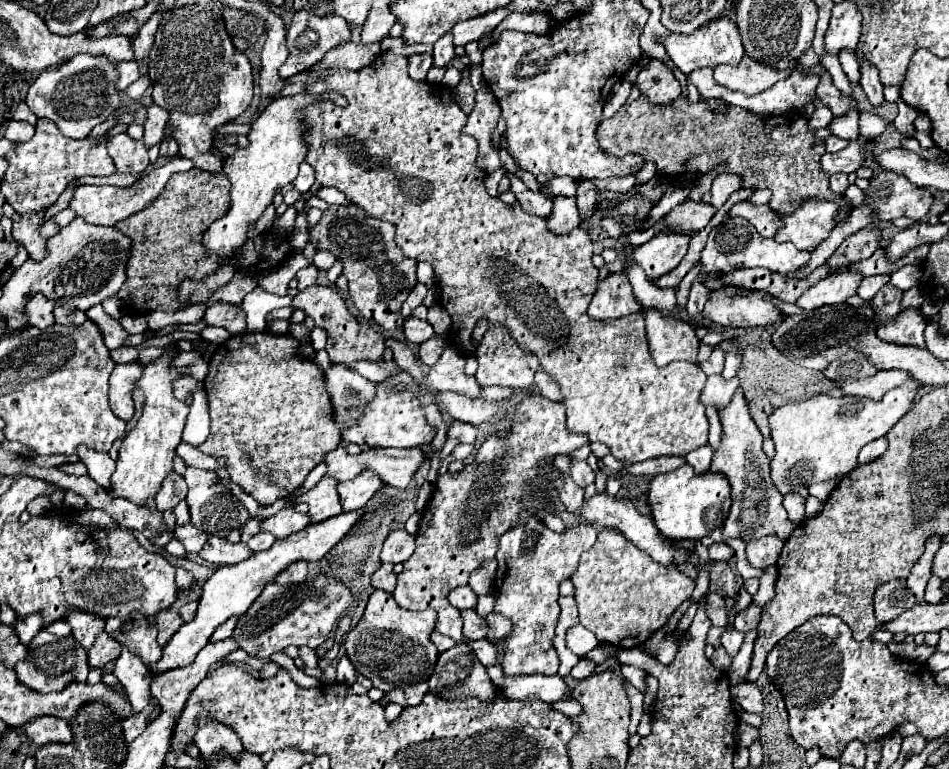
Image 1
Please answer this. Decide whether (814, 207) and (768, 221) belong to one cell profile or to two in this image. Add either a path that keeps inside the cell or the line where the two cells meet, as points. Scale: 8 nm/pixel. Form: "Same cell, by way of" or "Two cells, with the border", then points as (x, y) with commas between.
Two cells, with the border (773, 210), (778, 215), (779, 221), (781, 221), (781, 225), (779, 225), (778, 231), (776, 232), (774, 238)

